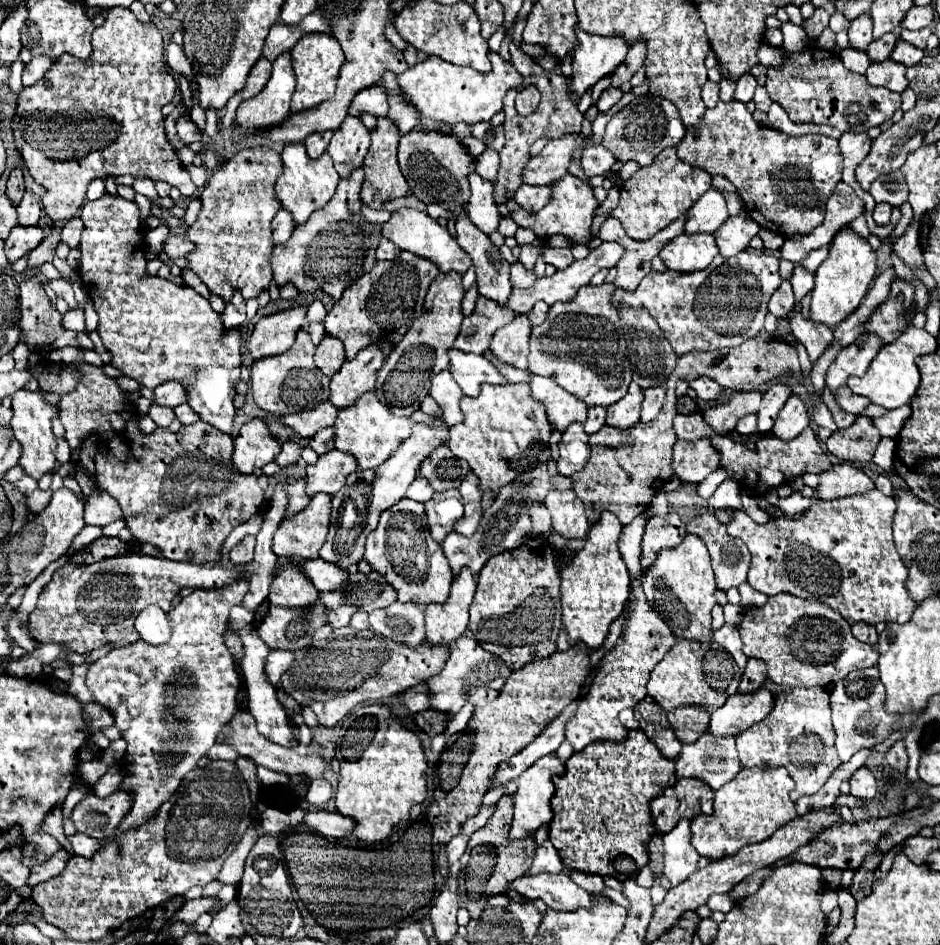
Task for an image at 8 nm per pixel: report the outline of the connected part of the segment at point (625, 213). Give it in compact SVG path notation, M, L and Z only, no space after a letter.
M676 148L662 150L652 166L640 168L630 180L626 180L620 188L618 206L612 210L612 216L620 220L624 230L632 240L648 240L658 230L664 230L670 222L680 218L680 214L688 212L696 200L710 190L710 174L704 170L696 170L686 162L676 158Z

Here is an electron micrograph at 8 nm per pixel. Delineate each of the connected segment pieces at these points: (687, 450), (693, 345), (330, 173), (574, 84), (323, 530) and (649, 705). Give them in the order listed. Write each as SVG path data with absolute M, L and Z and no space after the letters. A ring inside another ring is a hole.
M678 440L674 446L672 468L674 476L682 484L698 484L720 464L720 454L708 446L708 442L684 442Z
M744 250L736 258L724 258L718 254L708 270L696 274L676 274L670 270L660 274L652 270L632 294L616 290L612 302L616 308L620 308L620 302L628 302L632 308L646 306L678 356L696 350L714 352L738 346L740 342L758 336L764 328L768 312L766 304L782 284L778 262L780 260L772 254L758 254L752 250Z
M288 144L282 152L284 172L276 182L276 200L282 204L284 210L292 214L292 220L296 226L304 224L314 210L320 210L326 206L326 202L336 192L336 186L340 182L340 176L336 174L332 166L332 158L328 158L328 152L322 154L318 160L308 158L302 144Z
M576 28L576 36L580 40L580 46L572 54L570 92L580 98L600 78L612 74L616 66L624 62L628 46L620 36L600 38L584 34L580 28Z
M316 494L300 514L280 524L272 540L272 552L278 558L318 558L330 526L330 508L330 496Z
M644 698L634 708L634 714L640 722L640 728L658 746L662 756L668 760L676 760L680 756L682 744L676 742L676 736L672 734L668 722L666 722L666 714L656 710L656 702L650 702L648 698Z

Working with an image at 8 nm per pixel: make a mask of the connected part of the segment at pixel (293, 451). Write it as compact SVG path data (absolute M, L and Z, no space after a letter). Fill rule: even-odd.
M288 442L282 446L282 452L276 456L276 462L280 466L294 466L300 454L302 454L302 446L298 446L296 442Z

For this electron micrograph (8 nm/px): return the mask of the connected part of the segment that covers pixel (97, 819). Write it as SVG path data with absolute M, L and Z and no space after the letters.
M116 790L106 798L90 794L74 808L72 822L78 832L102 840L118 828L122 818L132 810L132 804L134 798L128 790Z

